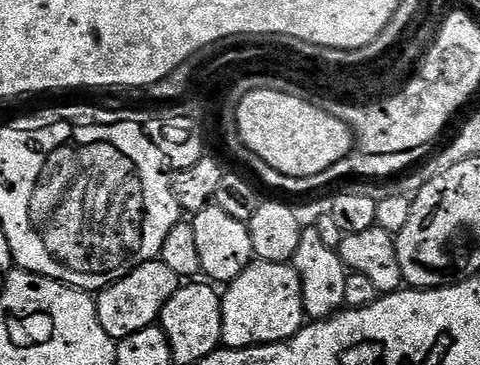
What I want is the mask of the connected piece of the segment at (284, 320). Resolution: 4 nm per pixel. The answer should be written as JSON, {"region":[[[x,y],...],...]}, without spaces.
{"region":[[[251,262],[221,296],[223,348],[244,349],[265,343],[284,343],[304,326],[306,310],[302,304],[300,277],[290,263]]]}

